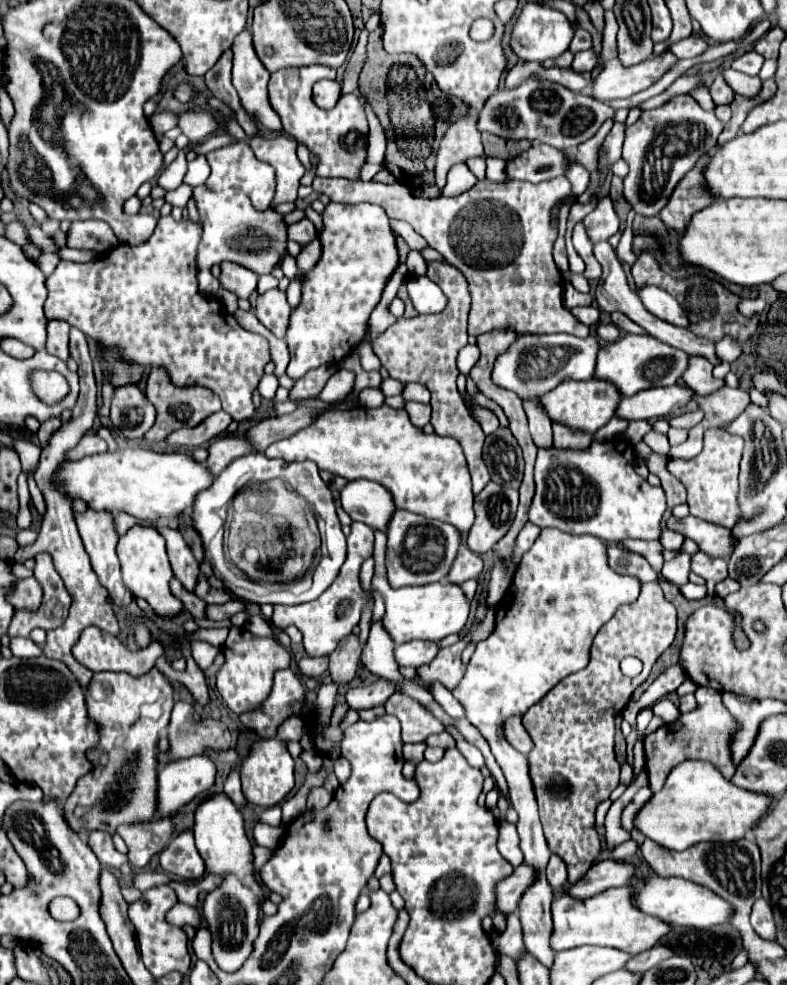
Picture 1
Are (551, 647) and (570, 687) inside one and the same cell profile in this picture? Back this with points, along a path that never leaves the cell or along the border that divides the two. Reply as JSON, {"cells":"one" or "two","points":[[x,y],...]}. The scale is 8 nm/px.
{"cells":"two","points":[[524,716],[532,705],[541,701],[562,679],[588,666],[594,637],[602,626]]}

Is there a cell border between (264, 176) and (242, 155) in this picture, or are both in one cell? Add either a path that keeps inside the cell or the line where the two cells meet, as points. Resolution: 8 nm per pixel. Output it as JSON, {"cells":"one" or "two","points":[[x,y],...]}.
{"cells":"one","points":[[250,170]]}

